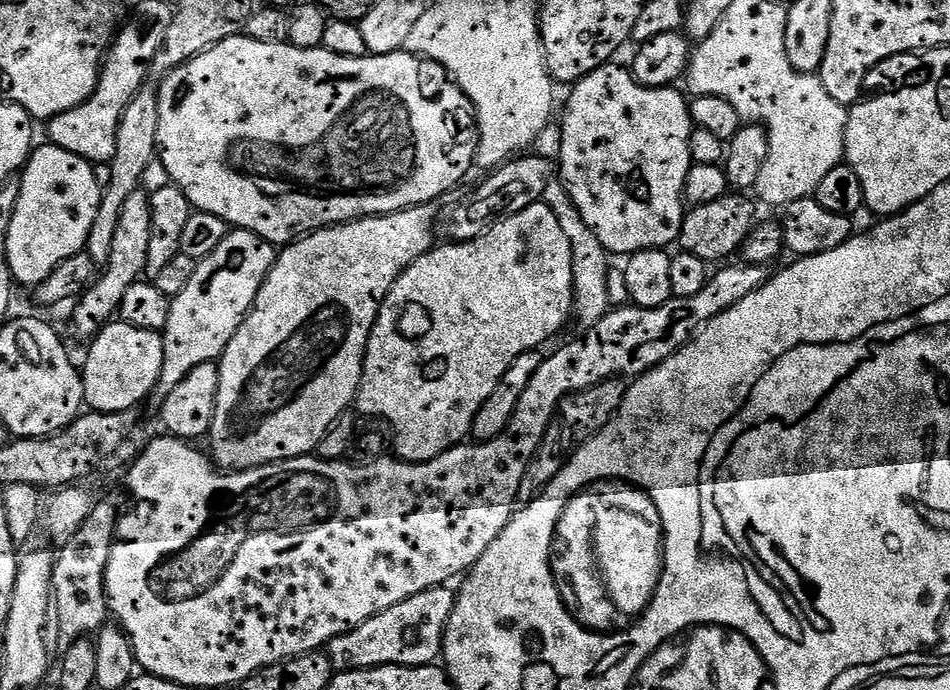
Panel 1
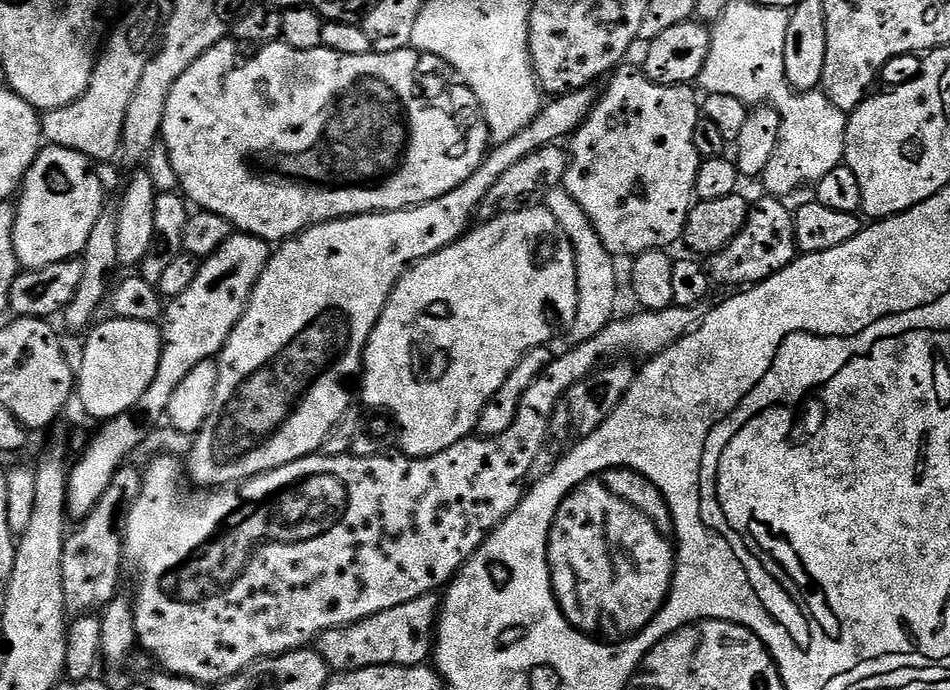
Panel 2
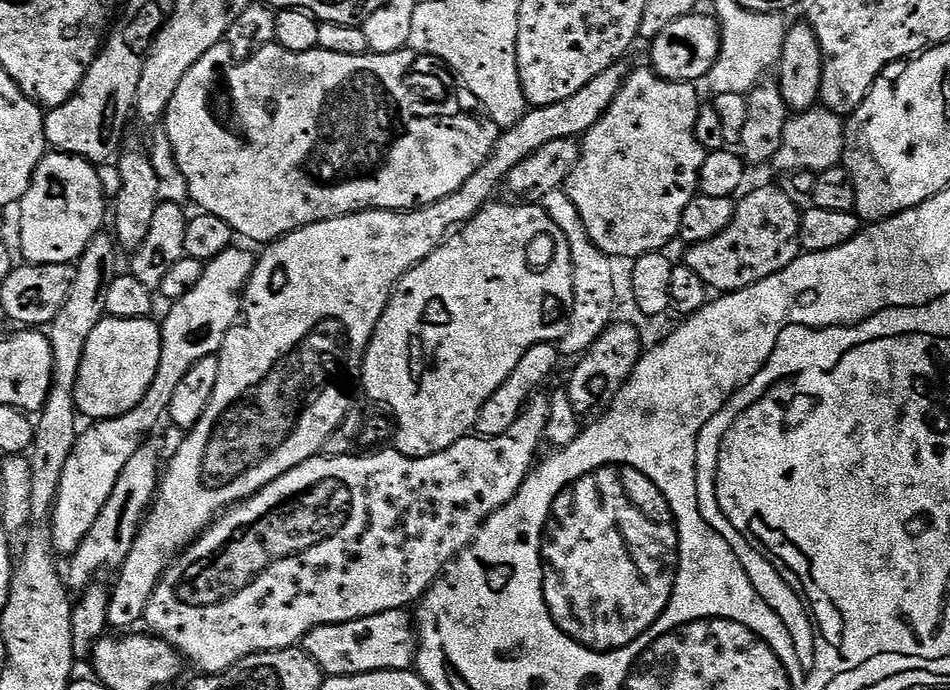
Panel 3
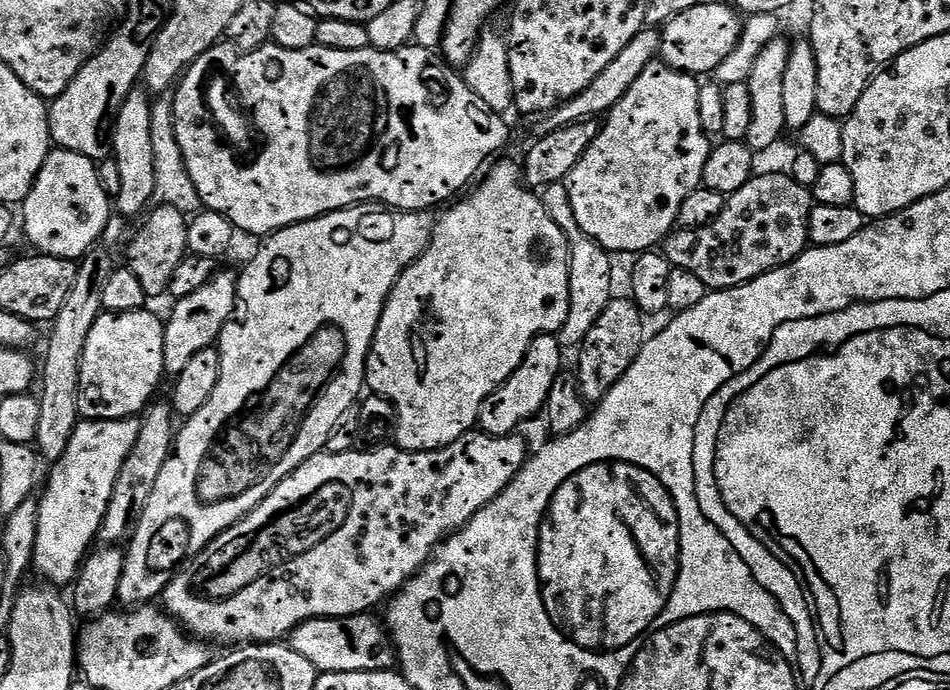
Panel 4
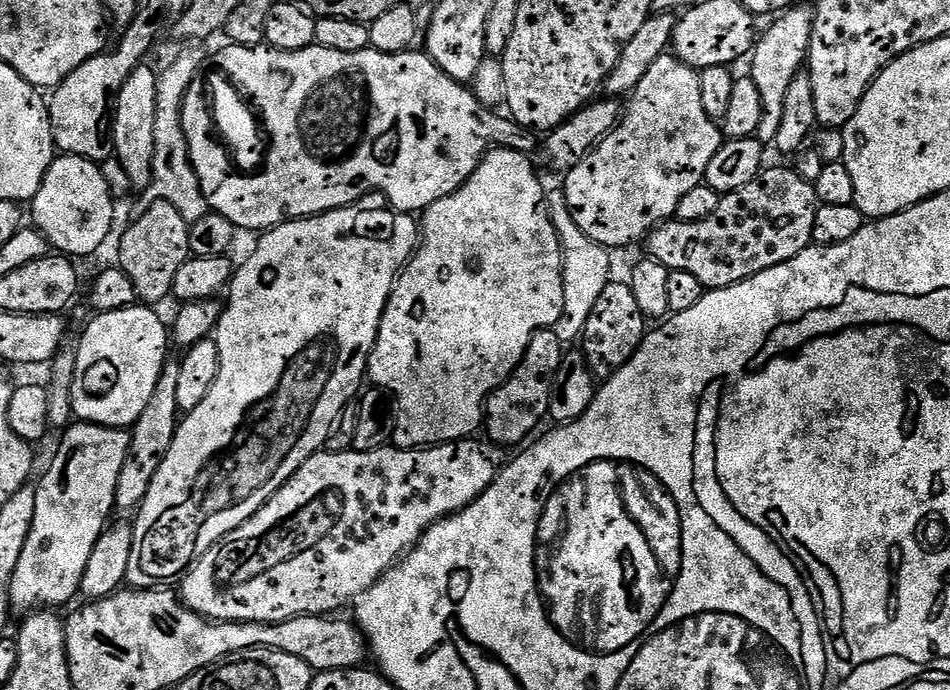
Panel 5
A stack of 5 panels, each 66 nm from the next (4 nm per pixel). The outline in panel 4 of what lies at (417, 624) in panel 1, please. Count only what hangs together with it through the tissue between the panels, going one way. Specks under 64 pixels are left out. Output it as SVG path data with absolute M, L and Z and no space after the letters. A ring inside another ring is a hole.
M376 614L319 616L313 620L303 620L290 634L290 647L302 654L302 658L306 658L306 662L310 662L310 666L314 666L320 674L387 672L398 664L392 637Z

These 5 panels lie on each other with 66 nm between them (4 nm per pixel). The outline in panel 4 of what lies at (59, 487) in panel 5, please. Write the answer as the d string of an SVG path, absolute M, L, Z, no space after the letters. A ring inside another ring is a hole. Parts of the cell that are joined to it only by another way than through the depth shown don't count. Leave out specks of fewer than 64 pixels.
M136 416L125 420L81 419L74 434L70 434L66 454L51 465L44 497L38 500L38 538L32 555L32 568L40 571L49 585L71 585L80 573L81 564L97 543L122 462L126 462L126 454L134 450L139 433L140 420Z

